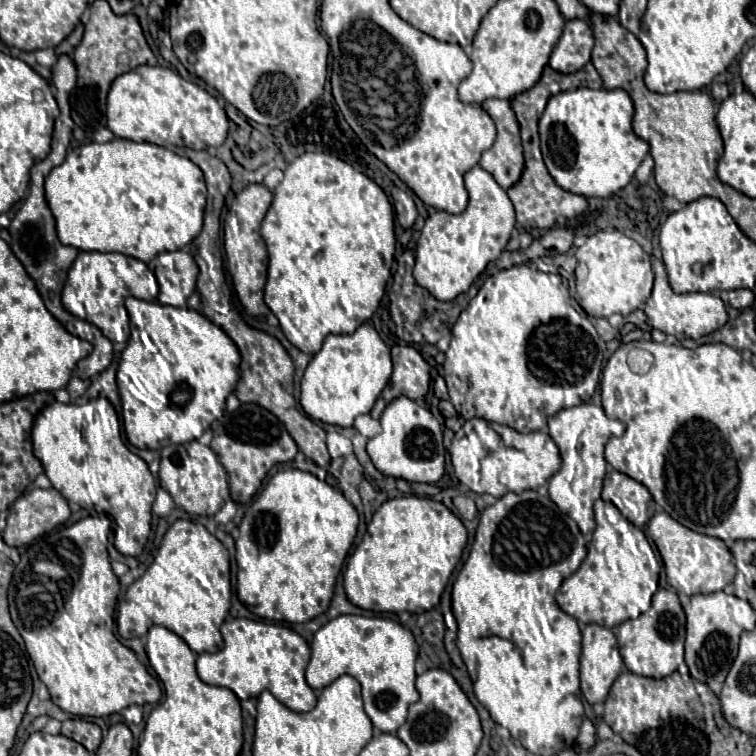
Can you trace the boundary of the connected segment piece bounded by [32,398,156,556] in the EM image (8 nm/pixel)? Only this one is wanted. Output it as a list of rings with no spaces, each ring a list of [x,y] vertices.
[[[106,398],[90,400],[82,406],[54,402],[46,406],[32,430],[34,454],[44,466],[52,486],[68,500],[82,508],[94,508],[116,522],[116,548],[124,556],[138,556],[150,534],[152,502],[156,482],[148,464],[130,452],[122,442],[120,420]]]

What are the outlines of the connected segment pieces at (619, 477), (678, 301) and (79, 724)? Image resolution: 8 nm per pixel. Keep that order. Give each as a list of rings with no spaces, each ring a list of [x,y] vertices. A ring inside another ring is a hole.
[[[610,470],[604,480],[602,498],[614,504],[622,512],[622,516],[638,528],[642,528],[652,518],[652,496],[648,488],[626,474]]]
[[[652,258],[652,270],[654,270],[654,290],[646,302],[644,312],[648,316],[648,324],[656,330],[662,330],[664,334],[672,334],[678,340],[682,338],[692,338],[698,340],[718,328],[722,328],[728,320],[726,306],[718,296],[712,294],[674,294],[674,290],[668,284],[668,276],[664,270],[664,264],[656,258]]]
[[[68,718],[62,722],[62,734],[80,742],[88,752],[96,752],[102,742],[102,730],[98,724],[82,720],[82,718]]]

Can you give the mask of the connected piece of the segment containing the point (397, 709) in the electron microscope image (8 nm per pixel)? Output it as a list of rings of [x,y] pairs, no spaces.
[[[338,616],[322,626],[312,640],[312,658],[306,668],[306,682],[320,690],[334,682],[338,676],[354,676],[362,684],[362,698],[366,714],[380,732],[396,734],[406,722],[406,710],[418,700],[414,688],[418,644],[408,628],[400,622],[380,616]]]

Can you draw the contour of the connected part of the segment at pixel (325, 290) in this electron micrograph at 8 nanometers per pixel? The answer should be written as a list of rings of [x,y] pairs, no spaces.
[[[306,152],[304,156],[298,156],[294,162],[288,164],[288,168],[284,170],[284,180],[276,186],[274,190],[274,202],[262,222],[262,238],[266,242],[268,248],[268,282],[264,288],[264,300],[268,304],[268,308],[276,314],[282,332],[286,334],[286,338],[300,348],[306,354],[316,354],[324,342],[324,338],[328,334],[352,334],[360,324],[364,324],[378,308],[382,296],[384,296],[384,286],[386,280],[390,276],[390,266],[394,260],[394,248],[396,248],[396,238],[394,238],[394,212],[392,212],[392,204],[388,202],[386,194],[382,192],[382,188],[372,182],[368,176],[356,172],[350,164],[342,162],[336,156],[324,154],[324,152]]]

